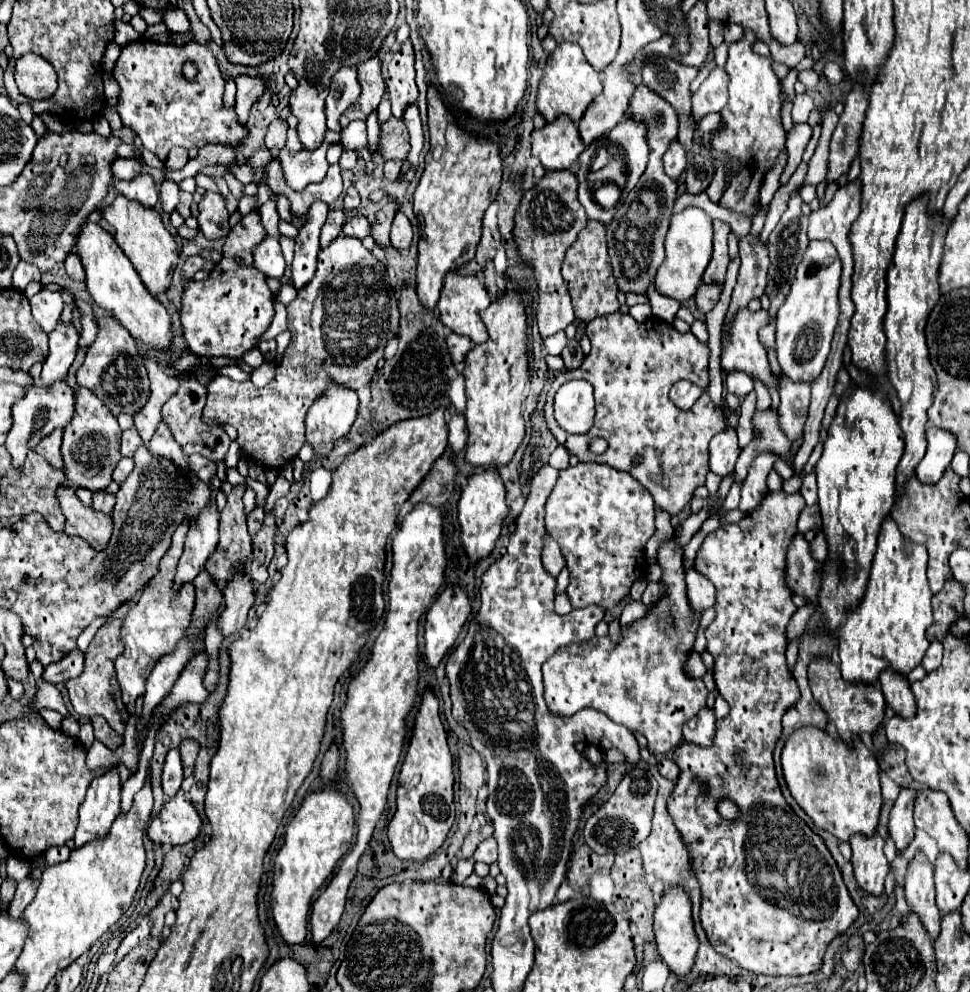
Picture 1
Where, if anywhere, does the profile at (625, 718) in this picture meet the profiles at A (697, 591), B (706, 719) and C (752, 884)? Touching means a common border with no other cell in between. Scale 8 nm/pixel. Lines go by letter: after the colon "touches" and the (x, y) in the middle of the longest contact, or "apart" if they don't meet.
A: touches (688, 596)
B: touches (688, 720)
C: touches (676, 748)

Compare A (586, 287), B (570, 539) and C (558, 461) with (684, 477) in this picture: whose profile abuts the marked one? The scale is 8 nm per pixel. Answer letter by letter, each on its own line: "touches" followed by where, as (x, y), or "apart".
A: touches (603, 315)
B: touches (628, 473)
C: touches (564, 447)

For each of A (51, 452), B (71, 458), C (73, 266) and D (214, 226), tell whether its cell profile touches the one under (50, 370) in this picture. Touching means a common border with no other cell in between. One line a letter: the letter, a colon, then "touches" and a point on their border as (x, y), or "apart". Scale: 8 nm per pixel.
A: apart
B: touches (71, 365)
C: apart
D: apart

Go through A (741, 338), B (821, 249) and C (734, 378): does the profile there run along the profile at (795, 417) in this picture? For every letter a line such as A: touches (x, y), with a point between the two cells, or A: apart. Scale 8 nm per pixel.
A: touches (779, 383)
B: touches (795, 381)
C: apart

